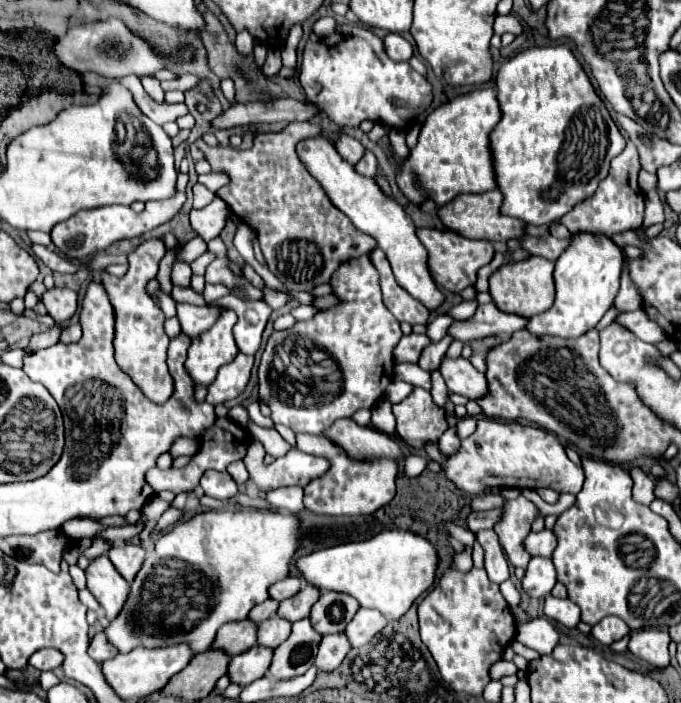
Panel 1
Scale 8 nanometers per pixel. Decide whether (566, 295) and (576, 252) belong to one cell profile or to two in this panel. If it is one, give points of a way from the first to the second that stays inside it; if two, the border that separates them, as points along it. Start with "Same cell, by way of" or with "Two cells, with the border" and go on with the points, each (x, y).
Same cell, by way of (578, 277)

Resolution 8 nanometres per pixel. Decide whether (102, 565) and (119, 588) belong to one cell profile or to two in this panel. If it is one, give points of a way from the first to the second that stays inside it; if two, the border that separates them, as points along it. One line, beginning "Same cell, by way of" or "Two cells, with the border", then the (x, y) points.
Same cell, by way of (115, 588)

